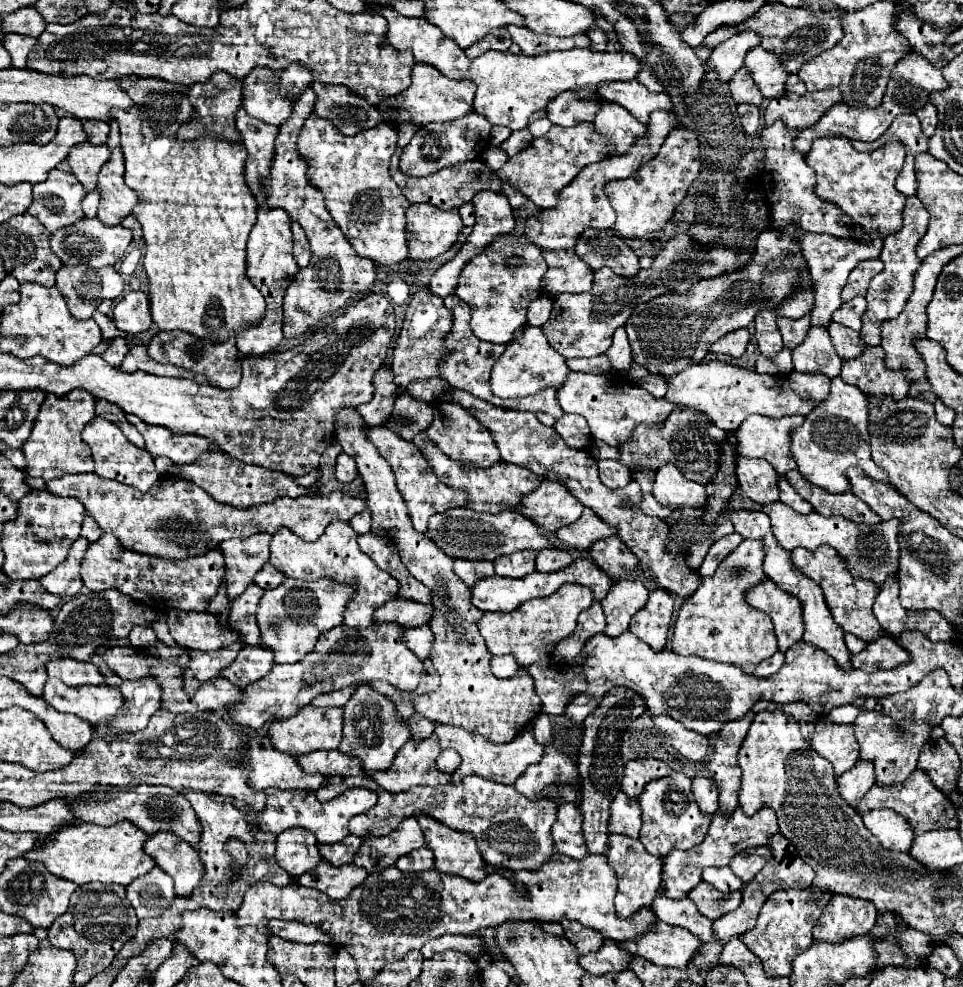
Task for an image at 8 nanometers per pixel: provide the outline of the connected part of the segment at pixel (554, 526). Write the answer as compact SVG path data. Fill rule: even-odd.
M543 480L531 496L523 498L523 508L517 512L545 530L557 532L581 516L583 504L561 482Z

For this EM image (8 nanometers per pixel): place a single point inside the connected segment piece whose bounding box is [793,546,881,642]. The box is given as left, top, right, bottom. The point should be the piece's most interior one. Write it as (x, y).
(849, 599)

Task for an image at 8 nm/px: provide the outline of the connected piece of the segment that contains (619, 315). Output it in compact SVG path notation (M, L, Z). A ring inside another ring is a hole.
M683 238L683 240L687 240L687 244L665 244L665 248L655 256L651 268L639 270L637 278L623 278L623 276L617 276L609 268L601 268L595 272L595 282L593 282L591 292L557 296L553 302L551 318L541 326L549 344L565 358L589 358L589 356L603 354L611 346L613 332L627 322L627 318L631 316L631 312L635 310L637 304L651 300L655 296L663 296L667 292L687 292L687 290L691 290L691 284L697 284L703 278L717 278L717 276L723 276L731 270L739 270L739 268L747 266L755 254L753 244L751 246L747 246L747 244L713 244L711 248L707 248L707 244L691 244L691 238Z

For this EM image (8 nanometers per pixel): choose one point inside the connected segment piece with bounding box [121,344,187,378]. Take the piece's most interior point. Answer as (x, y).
(137, 358)

